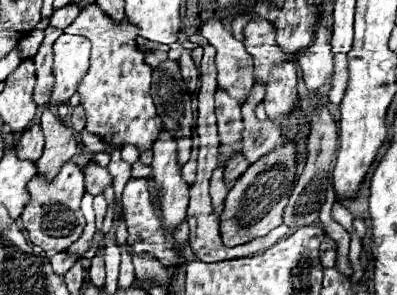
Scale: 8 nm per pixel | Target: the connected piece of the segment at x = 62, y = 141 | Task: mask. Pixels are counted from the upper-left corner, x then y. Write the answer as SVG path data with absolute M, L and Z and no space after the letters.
M52 111L42 113L40 125L46 137L46 145L42 157L36 161L36 167L38 173L46 177L46 181L52 181L62 169L62 165L72 159L78 143L74 139L74 133Z

